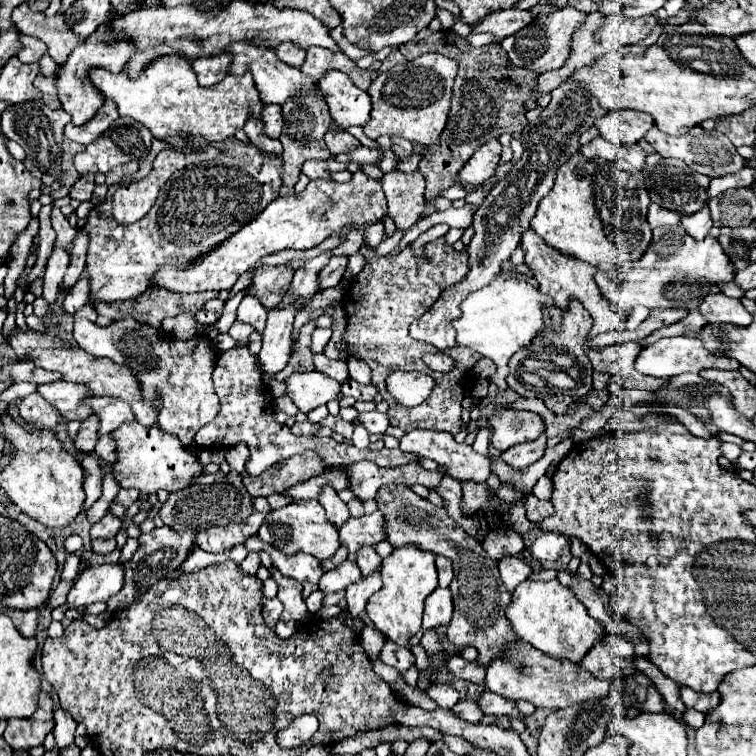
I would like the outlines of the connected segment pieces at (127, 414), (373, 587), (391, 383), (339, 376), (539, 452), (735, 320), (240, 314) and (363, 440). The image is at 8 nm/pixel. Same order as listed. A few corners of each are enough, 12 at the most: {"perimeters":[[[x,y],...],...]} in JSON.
{"perimeters":[[[89,398],[99,418],[99,438],[133,422],[131,408],[119,398]],[[379,572],[347,588],[347,612],[361,620],[367,600],[381,588]],[[391,372],[387,390],[403,406],[421,404],[435,380]],[[313,354],[317,372],[337,382],[349,378],[347,362]],[[547,436],[505,450],[501,460],[527,470],[545,452]],[[707,294],[699,310],[709,324],[751,324],[741,300]],[[245,296],[237,310],[237,322],[263,332],[267,310],[253,296]],[[353,422],[351,442],[369,446],[369,432],[361,422]]]}

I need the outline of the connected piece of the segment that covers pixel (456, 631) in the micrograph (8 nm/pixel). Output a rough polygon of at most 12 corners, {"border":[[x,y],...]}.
{"border":[[407,486],[377,504],[393,548],[447,556],[447,638],[491,662],[513,638],[511,592],[479,540]]}

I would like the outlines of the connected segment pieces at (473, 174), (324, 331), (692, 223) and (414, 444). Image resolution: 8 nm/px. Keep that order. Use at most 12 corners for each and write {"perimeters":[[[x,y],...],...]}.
{"perimeters":[[[499,140],[483,144],[459,170],[459,180],[483,184],[493,176]],[[315,328],[313,352],[323,352],[331,328]],[[709,208],[683,216],[691,238],[703,240],[713,227]],[[411,430],[401,450],[431,458],[457,480],[485,482],[487,456],[447,432]]]}

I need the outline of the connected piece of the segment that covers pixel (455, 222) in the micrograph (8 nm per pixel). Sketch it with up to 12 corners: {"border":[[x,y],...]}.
{"border":[[475,206],[451,207],[425,216],[405,234],[388,256],[401,252],[436,224],[469,228]]}

